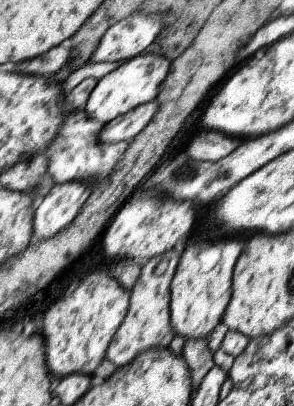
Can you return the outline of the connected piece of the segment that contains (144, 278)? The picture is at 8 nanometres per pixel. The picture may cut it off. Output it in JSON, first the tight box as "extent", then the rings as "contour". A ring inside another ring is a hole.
{"extent":[106,242,184,369],"contour":[[[178,242],[169,251],[161,254],[161,257],[155,256],[141,263],[140,276],[130,290],[128,312],[120,328],[118,328],[116,334],[112,337],[112,342],[108,345],[108,351],[106,352],[106,359],[110,360],[117,369],[132,364],[132,360],[136,360],[136,356],[140,352],[146,352],[150,347],[168,347],[174,338],[175,330],[171,325],[170,312],[171,282],[184,249],[184,244]],[[162,258],[168,258],[168,268],[166,268],[164,274],[156,276],[154,268]]]}

